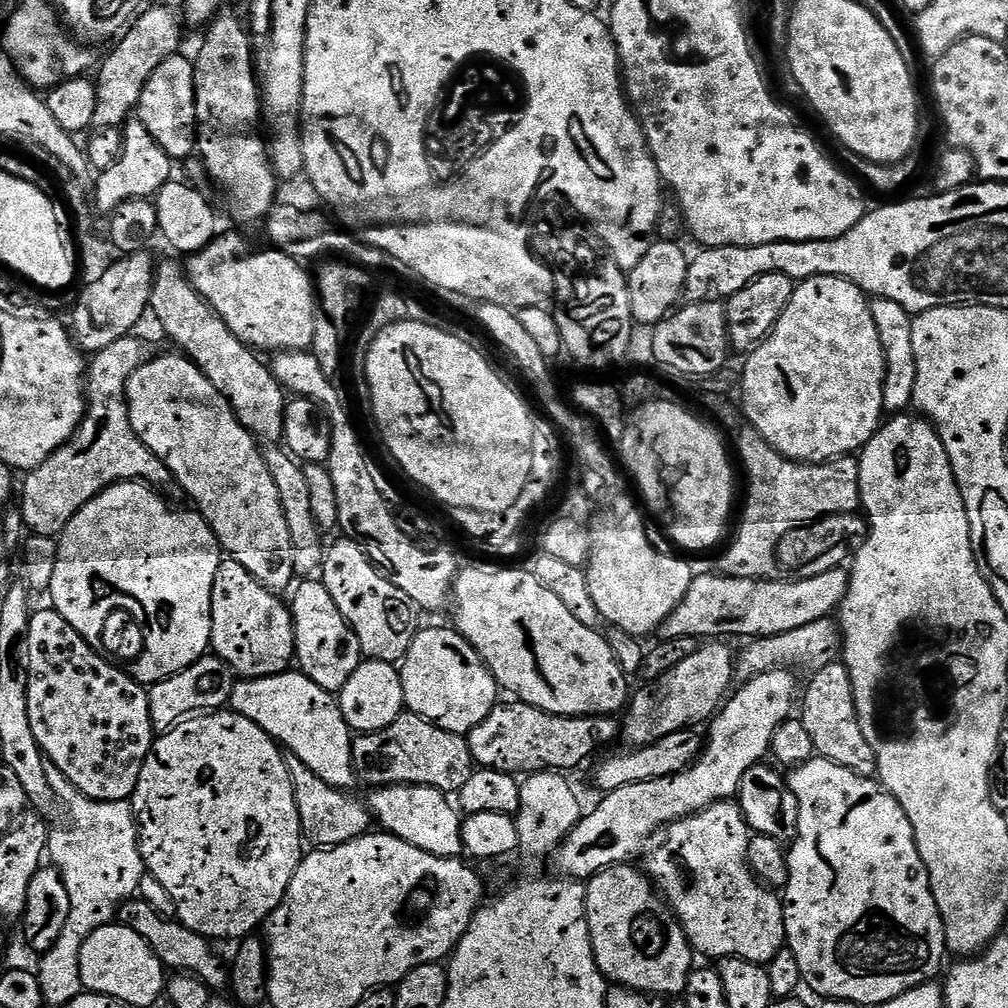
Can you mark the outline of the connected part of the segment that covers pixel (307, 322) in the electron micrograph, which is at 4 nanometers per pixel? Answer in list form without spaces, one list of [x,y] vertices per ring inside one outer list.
[[[236,232],[217,235],[202,251],[193,252],[187,257],[188,280],[201,298],[220,315],[222,322],[226,322],[232,333],[249,348],[303,352],[311,349],[314,342],[314,318],[318,311],[314,280],[301,261],[287,256],[282,250],[271,251],[255,252]]]

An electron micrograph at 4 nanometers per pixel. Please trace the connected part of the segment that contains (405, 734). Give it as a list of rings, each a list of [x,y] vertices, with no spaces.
[[[405,710],[389,728],[353,739],[352,770],[357,781],[365,780],[368,784],[427,786],[445,794],[456,794],[470,782],[474,761],[467,739],[461,733],[442,730]]]

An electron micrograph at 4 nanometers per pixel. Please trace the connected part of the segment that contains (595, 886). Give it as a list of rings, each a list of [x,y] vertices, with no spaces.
[[[632,867],[606,868],[587,881],[584,897],[596,965],[613,985],[632,988],[635,992],[655,994],[660,998],[679,997],[686,986],[688,976],[694,971],[692,946],[684,936],[676,917],[654,891],[653,881],[649,880],[641,869],[639,872]]]

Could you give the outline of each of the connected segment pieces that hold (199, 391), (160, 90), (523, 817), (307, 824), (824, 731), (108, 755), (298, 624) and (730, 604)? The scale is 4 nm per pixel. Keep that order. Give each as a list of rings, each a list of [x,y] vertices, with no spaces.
[[[153,355],[147,364],[134,370],[128,380],[130,422],[142,443],[167,466],[171,479],[176,479],[184,487],[185,494],[197,504],[193,505],[212,527],[221,549],[231,559],[237,560],[259,584],[277,594],[287,593],[296,576],[290,526],[286,526],[278,486],[274,486],[274,478],[270,478],[261,445],[257,437],[242,426],[226,397],[200,373],[200,369],[187,356],[175,355]]]
[[[177,54],[166,58],[154,74],[150,74],[150,82],[142,90],[142,98],[138,105],[138,119],[150,130],[150,138],[166,150],[173,161],[184,162],[197,151],[196,143],[196,91],[194,90],[193,61]]]
[[[560,770],[533,772],[523,777],[520,786],[520,809],[515,814],[519,851],[528,856],[544,856],[555,853],[560,843],[574,830],[580,821],[582,807],[572,784]]]
[[[294,755],[287,757],[288,773],[292,776],[292,785],[296,791],[296,805],[300,815],[300,831],[305,837],[313,840],[313,845],[327,850],[337,848],[339,844],[349,844],[351,840],[357,840],[365,835],[368,828],[368,812],[355,800],[348,796],[347,791],[339,788],[331,788],[324,784],[322,778],[318,778]]]
[[[835,664],[822,666],[822,670],[811,673],[808,689],[803,689],[804,713],[802,719],[810,734],[810,742],[814,742],[816,756],[834,762],[843,768],[856,770],[871,758],[869,745],[861,737],[857,715],[854,712],[852,692],[849,691],[848,679],[842,667]]]
[[[45,606],[41,612],[40,609],[33,611],[28,631],[30,730],[34,730],[34,738],[45,761],[53,769],[56,767],[76,787],[75,791],[87,800],[128,800],[136,790],[142,766],[152,748],[154,733],[148,688],[120,668],[123,667],[91,648],[82,634],[78,634],[78,630],[74,630],[74,626],[70,626],[70,622],[66,622],[55,608]]]
[[[301,579],[291,596],[290,607],[296,643],[295,663],[299,671],[318,686],[322,686],[322,690],[338,694],[344,689],[346,682],[350,682],[350,674],[354,674],[354,670],[358,670],[362,663],[358,634],[354,634],[346,618],[342,618],[342,610],[338,610],[334,598],[330,598],[330,590],[326,590],[323,579]]]
[[[840,566],[829,572],[819,572],[817,576],[787,580],[754,580],[750,576],[725,576],[713,572],[705,576],[693,575],[690,590],[686,590],[682,602],[668,613],[658,629],[663,639],[777,636],[831,617],[839,609],[848,589],[848,572]]]

